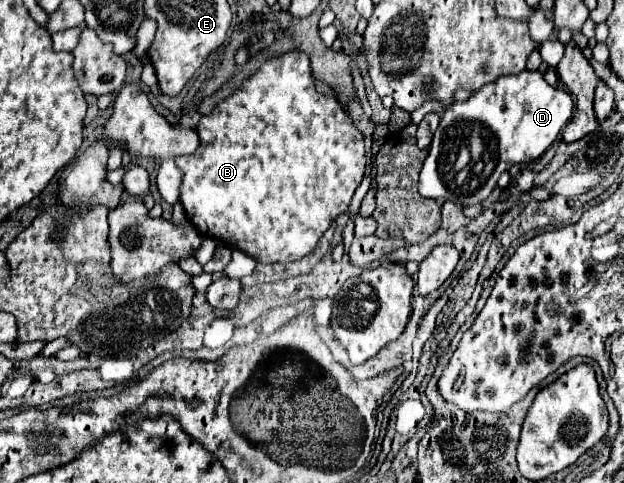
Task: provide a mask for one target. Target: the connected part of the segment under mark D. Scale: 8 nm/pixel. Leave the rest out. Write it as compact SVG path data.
M523 71L515 77L499 77L493 83L483 85L467 101L457 103L443 113L419 177L419 193L439 203L453 201L457 207L483 203L497 185L499 175L509 171L513 165L537 161L557 139L561 129L569 123L571 115L573 115L571 95L561 87L551 87L543 79L541 71Z

